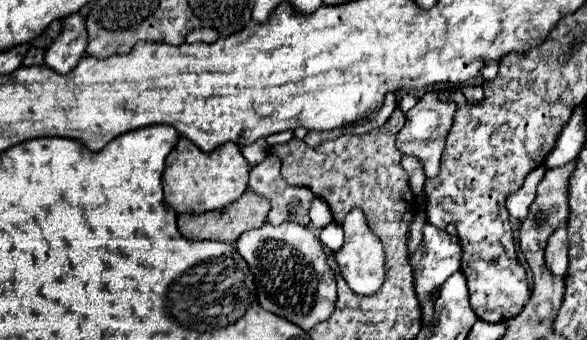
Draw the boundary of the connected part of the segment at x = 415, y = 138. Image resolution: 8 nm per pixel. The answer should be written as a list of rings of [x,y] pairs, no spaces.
[[[426,92],[418,104],[408,110],[406,114],[406,124],[404,128],[398,132],[398,140],[396,140],[396,148],[402,152],[402,154],[412,154],[412,156],[418,156],[422,160],[422,166],[424,166],[424,172],[426,172],[426,178],[430,180],[432,176],[438,174],[438,168],[440,168],[440,156],[442,156],[442,148],[444,148],[444,142],[446,142],[446,136],[450,132],[450,124],[454,122],[454,112],[458,110],[456,102],[442,102],[440,100],[440,92]]]

